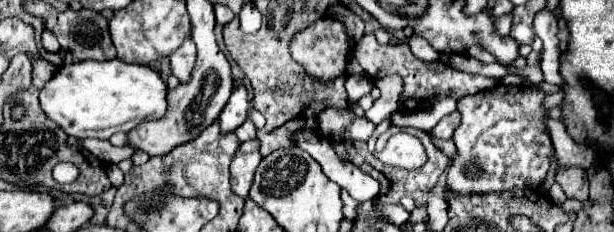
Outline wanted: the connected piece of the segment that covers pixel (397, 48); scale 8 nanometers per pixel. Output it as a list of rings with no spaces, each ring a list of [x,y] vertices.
[[[364,35],[364,39],[356,45],[354,51],[358,63],[364,67],[364,73],[372,79],[386,77],[386,75],[400,75],[404,81],[404,91],[400,97],[400,111],[420,111],[430,109],[432,101],[440,97],[466,97],[484,89],[494,87],[494,79],[482,77],[482,75],[470,75],[458,69],[452,69],[444,63],[424,63],[416,59],[406,43],[402,45],[380,45],[374,35]]]

